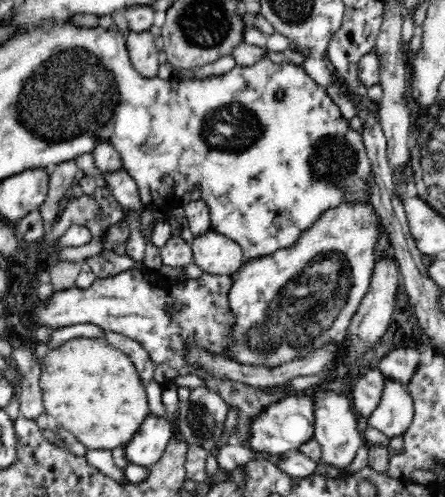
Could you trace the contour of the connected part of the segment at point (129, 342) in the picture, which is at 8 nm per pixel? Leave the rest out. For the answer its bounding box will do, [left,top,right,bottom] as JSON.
[105,332,154,387]

